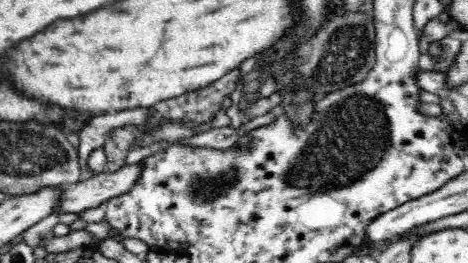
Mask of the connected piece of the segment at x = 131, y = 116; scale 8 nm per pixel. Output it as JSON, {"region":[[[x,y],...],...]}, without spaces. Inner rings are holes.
{"region":[[[135,107],[135,109],[96,115],[92,120],[84,120],[80,129],[77,130],[77,137],[79,138],[77,160],[79,160],[81,171],[88,176],[100,174],[99,171],[93,171],[89,167],[89,154],[96,148],[103,146],[111,128],[125,124],[140,124],[147,117],[148,113],[149,109],[146,107]]]}

